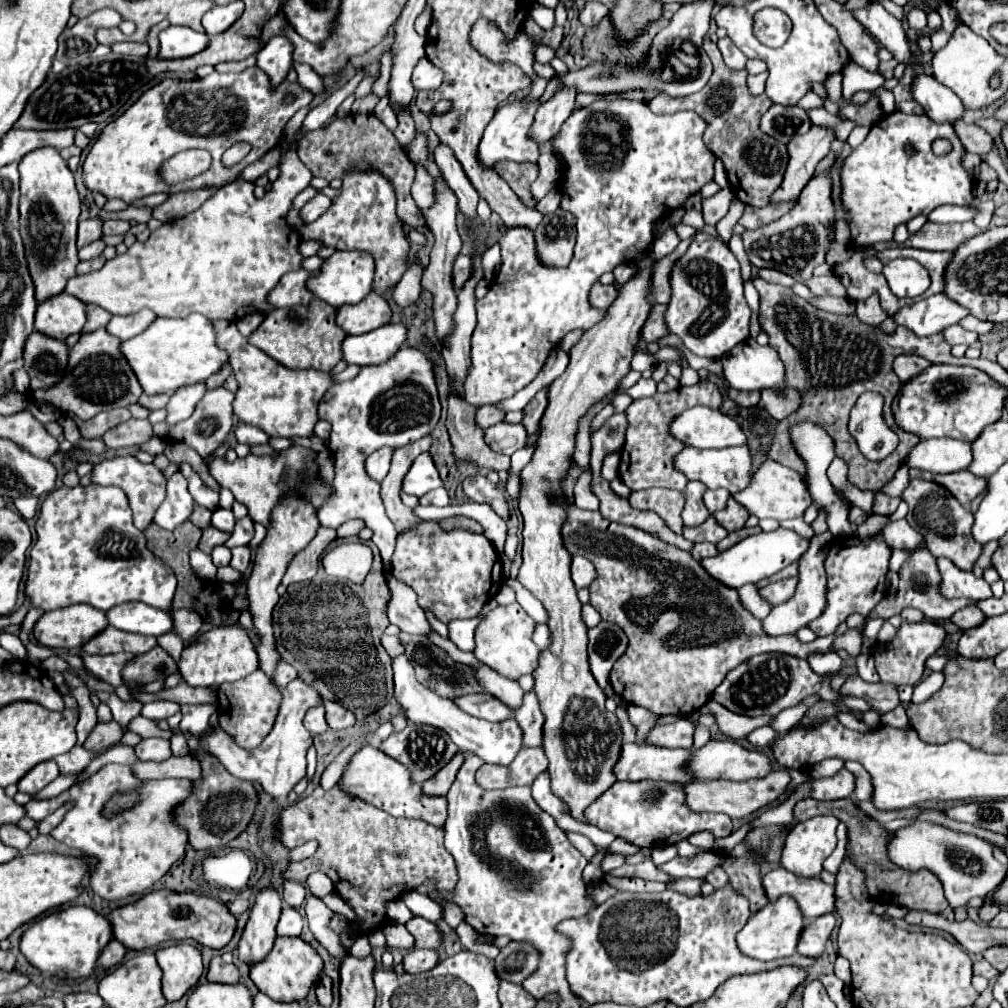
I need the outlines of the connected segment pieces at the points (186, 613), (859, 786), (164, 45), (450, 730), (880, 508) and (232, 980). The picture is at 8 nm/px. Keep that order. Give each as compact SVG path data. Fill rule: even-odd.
M175 610L175 622L177 622L177 628L181 628L179 636L189 642L193 640L201 626L203 626L203 620L201 620L201 614L197 614L195 610Z
M845 762L845 768L853 772L855 776L853 797L859 801L872 801L873 786L871 786L871 776L867 774L867 770L857 762Z
M169 26L159 34L159 58L177 59L193 56L207 46L207 34L199 34L187 26Z
M405 654L393 658L393 672L395 672L395 700L403 708L403 714L413 724L431 724L441 730L445 730L451 740L459 746L461 752L469 752L479 756L483 762L489 764L509 764L521 750L521 728L513 718L503 722L485 722L479 718L473 718L459 710L459 706L449 700L441 698L439 694L433 694L433 690L427 690L427 686L421 686L413 674L411 662L405 658ZM497 754L497 756L493 756Z
M879 492L879 494L875 494L875 500L873 500L873 514L891 516L897 510L899 502L901 502L901 498L893 498L893 496Z
M215 956L209 964L207 972L209 982L221 982L221 984L237 984L239 982L239 970L233 964L225 964L221 956Z

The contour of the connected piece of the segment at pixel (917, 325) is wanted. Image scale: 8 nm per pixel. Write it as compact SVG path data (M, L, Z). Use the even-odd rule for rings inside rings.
M937 294L911 306L903 306L897 310L893 320L897 326L909 328L917 336L933 336L943 332L947 326L957 324L967 314L969 312L963 306L949 300L945 294Z

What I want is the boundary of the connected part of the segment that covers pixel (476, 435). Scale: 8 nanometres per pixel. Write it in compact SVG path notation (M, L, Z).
M449 392L449 410L447 410L447 430L451 436L453 452L461 460L475 462L479 466L487 466L491 470L511 472L509 456L497 454L489 450L483 442L483 430L477 424L477 406L465 402L463 394Z

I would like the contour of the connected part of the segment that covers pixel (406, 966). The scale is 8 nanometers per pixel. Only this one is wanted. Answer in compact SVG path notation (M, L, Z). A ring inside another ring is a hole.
M409 950L403 956L403 970L407 974L421 974L437 966L437 952L435 950Z

